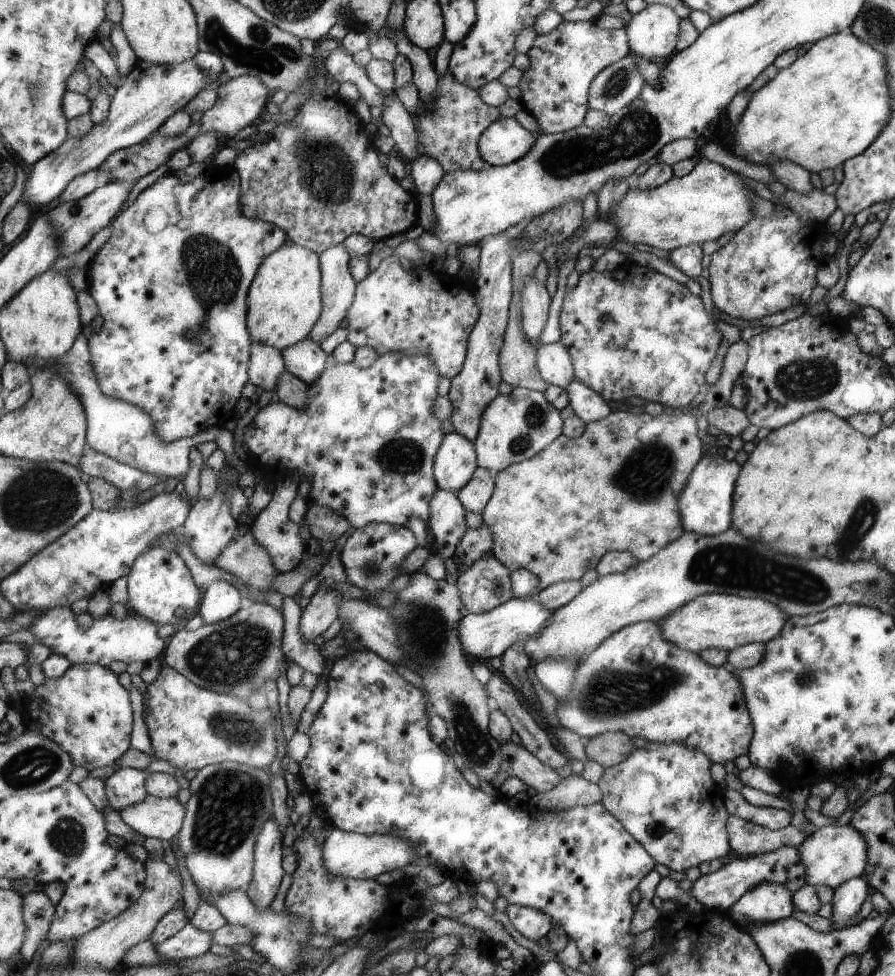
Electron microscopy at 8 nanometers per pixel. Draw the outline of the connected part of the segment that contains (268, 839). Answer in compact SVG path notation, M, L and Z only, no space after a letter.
M274 818L269 819L263 827L256 844L256 867L254 877L247 891L251 900L262 911L269 909L285 876L284 856L279 823Z

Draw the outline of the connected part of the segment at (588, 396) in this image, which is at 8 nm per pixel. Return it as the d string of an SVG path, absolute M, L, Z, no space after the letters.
M575 378L565 387L568 405L584 422L593 422L605 418L611 411L611 406L600 394L588 386L577 382Z

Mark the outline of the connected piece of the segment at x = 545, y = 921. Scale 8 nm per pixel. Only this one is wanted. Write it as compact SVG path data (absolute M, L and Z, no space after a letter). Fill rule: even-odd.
M508 903L505 911L511 924L527 940L537 941L542 936L546 936L553 925L552 918L535 907Z

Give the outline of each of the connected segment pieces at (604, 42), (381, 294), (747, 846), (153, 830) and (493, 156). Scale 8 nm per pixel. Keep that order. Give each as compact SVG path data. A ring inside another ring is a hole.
M561 21L547 34L537 35L533 39L531 48L526 52L529 67L521 75L519 102L523 110L534 118L538 132L540 134L560 133L580 125L589 109L586 106L588 86L593 77L600 70L623 58L629 52L625 28L600 28L593 24L593 21Z
M389 255L381 260L380 265L365 280L358 283L355 302L349 309L344 326L349 332L347 340L357 348L374 348L380 356L394 352L429 355L436 362L440 376L452 379L463 370L468 357L469 337L480 314L473 288L463 280L458 281L451 273L441 274L417 263L406 270L397 255Z
M729 815L727 833L731 855L739 857L760 855L782 846L798 847L807 836L789 824L784 829L772 831L733 815Z
M148 794L140 803L120 810L123 820L143 837L155 837L159 840L172 840L183 828L186 815L186 803L181 804L176 797L160 799Z
M501 117L481 135L481 156L490 165L508 165L527 152L535 138L513 117Z

